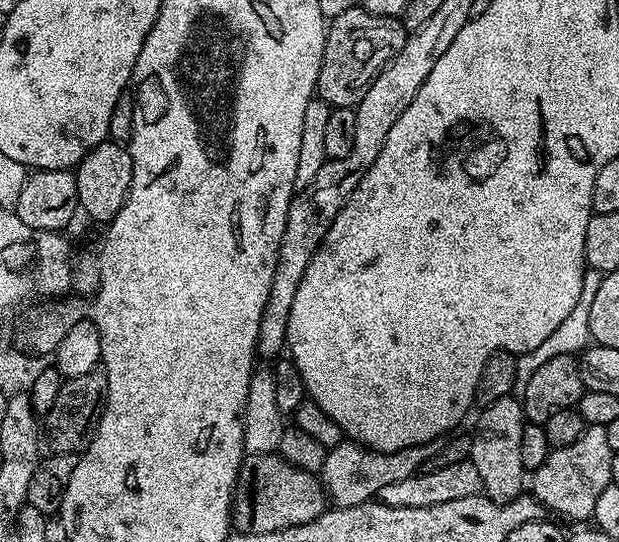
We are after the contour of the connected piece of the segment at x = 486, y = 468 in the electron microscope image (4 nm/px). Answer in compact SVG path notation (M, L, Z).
M516 395L504 396L480 409L481 417L471 431L469 459L481 479L484 495L490 500L504 502L522 495L521 483L526 483L527 469L519 458L519 442L526 426L525 409Z

